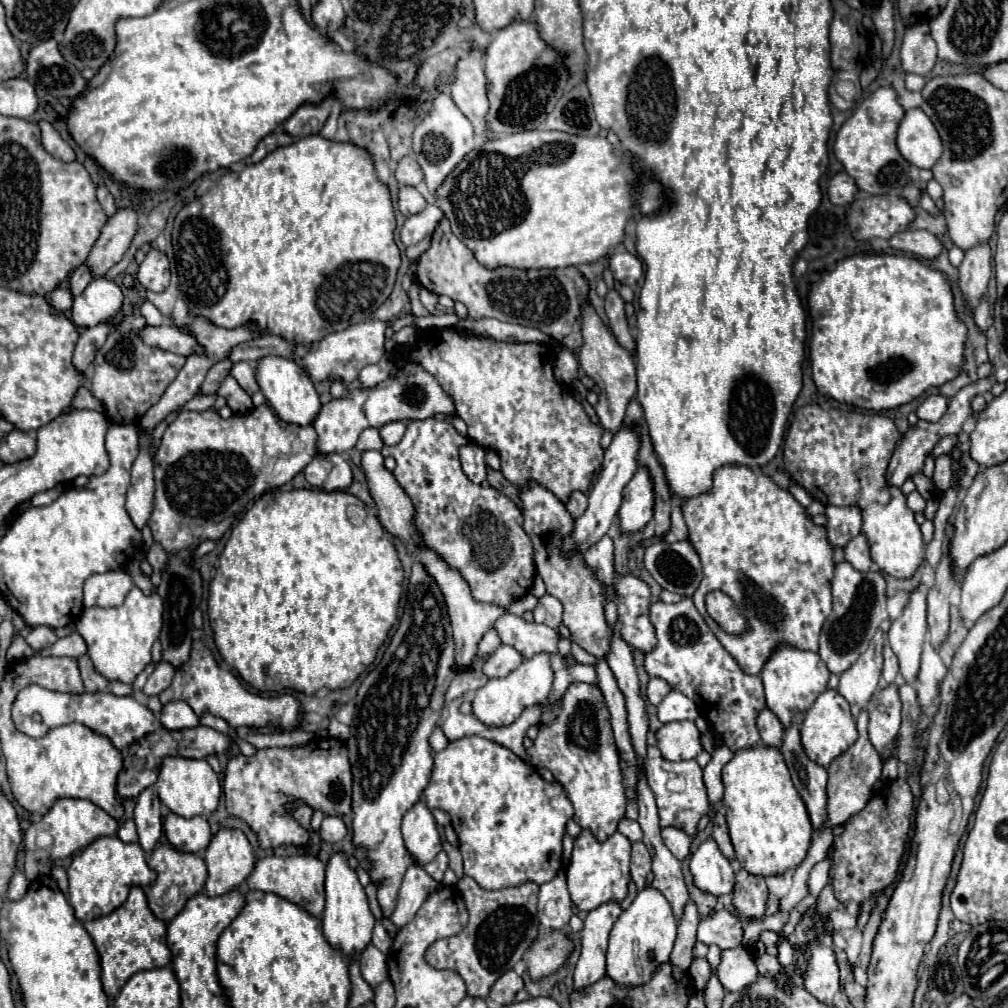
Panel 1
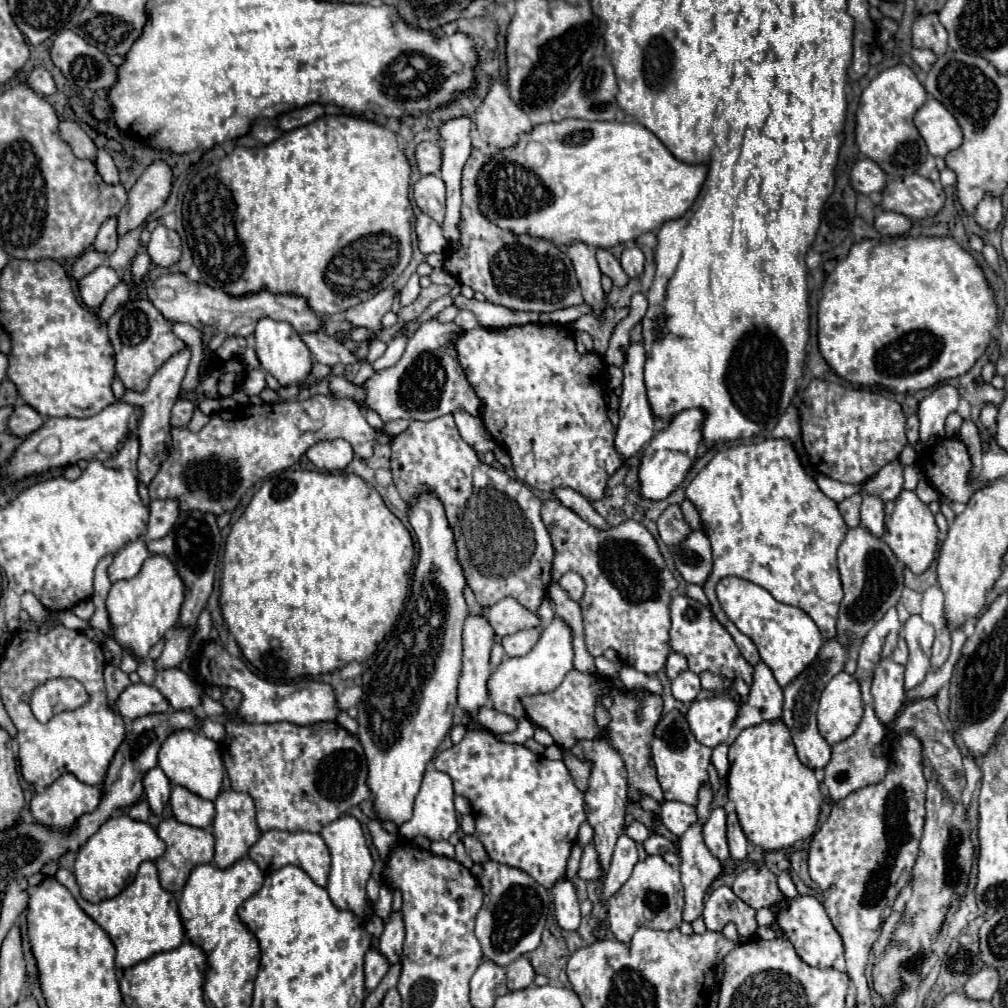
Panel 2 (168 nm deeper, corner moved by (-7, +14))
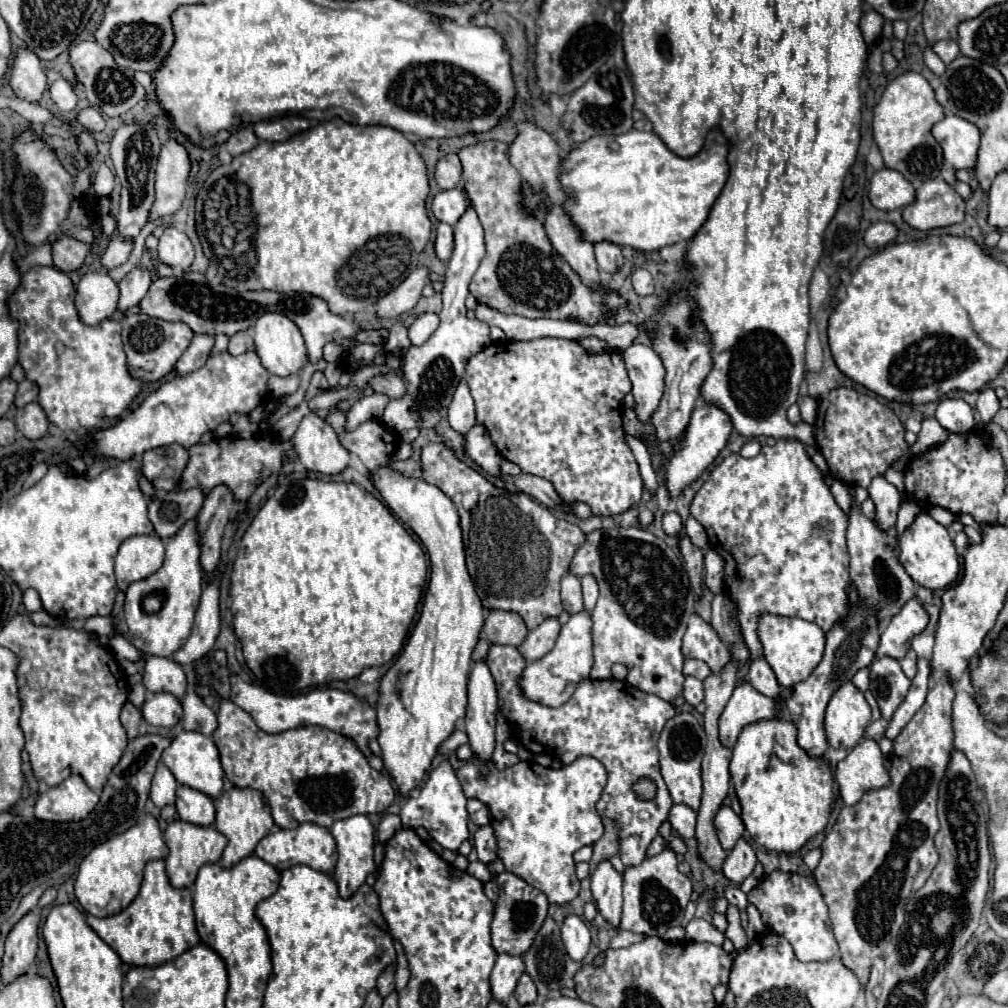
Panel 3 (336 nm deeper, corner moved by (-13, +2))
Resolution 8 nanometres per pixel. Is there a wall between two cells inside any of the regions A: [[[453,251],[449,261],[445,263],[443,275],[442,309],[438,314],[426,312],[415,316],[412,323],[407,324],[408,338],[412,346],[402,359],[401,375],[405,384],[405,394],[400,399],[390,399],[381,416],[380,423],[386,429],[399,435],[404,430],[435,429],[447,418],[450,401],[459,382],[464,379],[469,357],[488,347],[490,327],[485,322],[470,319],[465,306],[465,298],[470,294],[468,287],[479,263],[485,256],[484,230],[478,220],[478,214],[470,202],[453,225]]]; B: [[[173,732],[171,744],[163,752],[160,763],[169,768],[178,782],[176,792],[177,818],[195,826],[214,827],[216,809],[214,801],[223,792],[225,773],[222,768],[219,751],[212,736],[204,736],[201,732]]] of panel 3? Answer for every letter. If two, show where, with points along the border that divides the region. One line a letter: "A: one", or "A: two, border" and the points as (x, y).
A: two, border (439, 315), (438, 325), (432, 333), (420, 345), (412, 346)
B: two, border (178, 785), (183, 784), (196, 788), (208, 795), (213, 801)

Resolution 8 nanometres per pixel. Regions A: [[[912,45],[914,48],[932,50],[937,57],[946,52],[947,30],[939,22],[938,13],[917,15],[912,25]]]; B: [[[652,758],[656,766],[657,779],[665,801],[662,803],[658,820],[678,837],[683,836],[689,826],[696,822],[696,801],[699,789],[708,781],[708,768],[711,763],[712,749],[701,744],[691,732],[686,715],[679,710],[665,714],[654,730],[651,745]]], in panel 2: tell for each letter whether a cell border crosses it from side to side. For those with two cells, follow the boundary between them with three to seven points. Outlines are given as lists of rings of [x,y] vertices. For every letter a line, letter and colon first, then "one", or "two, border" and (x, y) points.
A: one
B: two, border (665, 801), (678, 800), (694, 806)

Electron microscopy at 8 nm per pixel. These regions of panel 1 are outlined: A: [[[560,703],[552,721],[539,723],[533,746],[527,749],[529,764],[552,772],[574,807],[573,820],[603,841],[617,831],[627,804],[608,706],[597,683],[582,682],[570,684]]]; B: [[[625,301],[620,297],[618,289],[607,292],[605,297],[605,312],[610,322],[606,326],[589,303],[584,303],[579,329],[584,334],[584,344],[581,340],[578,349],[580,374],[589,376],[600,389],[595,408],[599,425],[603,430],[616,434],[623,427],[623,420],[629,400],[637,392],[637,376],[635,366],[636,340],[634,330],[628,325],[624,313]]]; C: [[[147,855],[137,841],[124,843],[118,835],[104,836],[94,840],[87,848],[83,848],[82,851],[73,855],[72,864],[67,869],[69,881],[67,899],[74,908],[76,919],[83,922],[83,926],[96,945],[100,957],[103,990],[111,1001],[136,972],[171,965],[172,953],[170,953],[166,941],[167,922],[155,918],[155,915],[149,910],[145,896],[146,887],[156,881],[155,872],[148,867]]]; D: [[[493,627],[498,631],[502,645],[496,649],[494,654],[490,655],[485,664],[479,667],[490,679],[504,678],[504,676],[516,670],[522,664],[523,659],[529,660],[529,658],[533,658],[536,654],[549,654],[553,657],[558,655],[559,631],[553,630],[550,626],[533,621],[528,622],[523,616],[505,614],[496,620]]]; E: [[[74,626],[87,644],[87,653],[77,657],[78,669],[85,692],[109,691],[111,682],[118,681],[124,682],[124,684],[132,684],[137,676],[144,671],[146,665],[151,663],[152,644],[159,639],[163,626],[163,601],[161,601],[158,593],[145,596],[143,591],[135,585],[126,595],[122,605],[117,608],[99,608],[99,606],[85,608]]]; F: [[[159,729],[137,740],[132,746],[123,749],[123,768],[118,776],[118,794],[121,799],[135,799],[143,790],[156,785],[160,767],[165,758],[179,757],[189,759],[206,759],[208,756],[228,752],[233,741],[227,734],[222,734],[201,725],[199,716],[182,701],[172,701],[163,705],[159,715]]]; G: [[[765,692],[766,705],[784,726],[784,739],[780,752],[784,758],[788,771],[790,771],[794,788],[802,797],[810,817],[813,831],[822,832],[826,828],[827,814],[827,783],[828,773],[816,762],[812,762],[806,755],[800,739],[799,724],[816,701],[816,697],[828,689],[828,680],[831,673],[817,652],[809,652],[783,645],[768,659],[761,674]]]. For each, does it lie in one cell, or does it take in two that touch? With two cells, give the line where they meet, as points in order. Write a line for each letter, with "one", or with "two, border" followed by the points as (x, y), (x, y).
A: one
B: two, border (608, 326), (613, 338), (633, 356)
C: two, border (144, 889), (135, 885), (127, 893), (126, 899), (109, 914), (83, 923)
D: two, border (502, 644), (511, 645), (523, 658)
E: two, border (87, 653), (86, 655), (92, 666), (109, 683)
F: two, border (200, 725), (176, 730), (160, 726)
G: two, border (804, 713), (797, 713), (793, 717), (791, 724), (785, 729)

